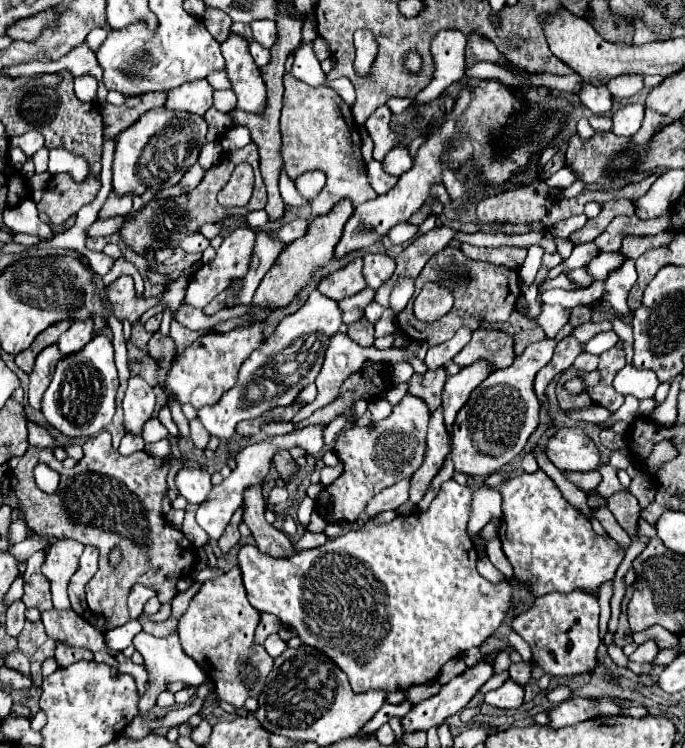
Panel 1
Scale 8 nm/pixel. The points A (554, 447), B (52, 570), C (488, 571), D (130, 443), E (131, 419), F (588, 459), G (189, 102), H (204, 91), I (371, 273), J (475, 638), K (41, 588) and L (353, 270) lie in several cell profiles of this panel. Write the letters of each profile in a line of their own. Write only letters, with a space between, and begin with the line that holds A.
A F
B
C
D
E
G H
I
J
K
L

